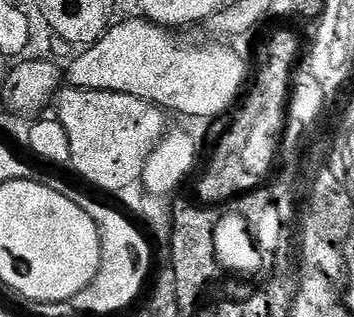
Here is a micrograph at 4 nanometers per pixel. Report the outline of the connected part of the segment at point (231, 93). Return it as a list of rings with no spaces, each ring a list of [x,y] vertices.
[[[146,18],[112,23],[101,39],[86,45],[80,51],[83,53],[65,68],[66,83],[72,88],[80,88],[86,92],[129,94],[133,98],[147,100],[168,113],[180,112],[183,116],[207,116],[206,118],[222,117],[223,111],[235,99],[238,101],[244,91],[243,75],[246,74],[247,68],[243,65],[242,58],[233,49],[226,48],[223,45],[226,43],[195,44],[190,48],[185,41],[178,40],[171,32],[174,31]]]

